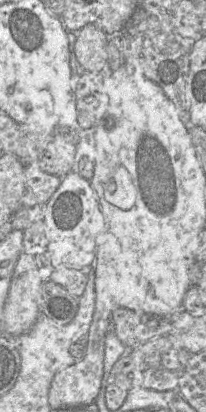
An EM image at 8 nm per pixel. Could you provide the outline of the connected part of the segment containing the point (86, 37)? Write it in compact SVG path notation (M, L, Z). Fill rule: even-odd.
M96 24L77 32L74 53L84 72L100 73L108 65L109 36Z

